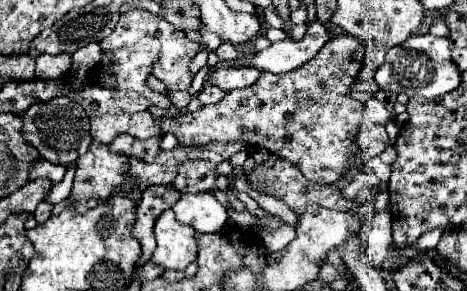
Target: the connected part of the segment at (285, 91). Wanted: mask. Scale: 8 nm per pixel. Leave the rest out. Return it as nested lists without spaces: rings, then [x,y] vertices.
[[[342,35],[322,47],[318,57],[302,69],[286,75],[262,73],[256,85],[234,89],[220,103],[202,105],[194,113],[182,111],[178,117],[158,123],[164,133],[174,133],[180,145],[202,147],[210,141],[244,141],[248,147],[266,147],[294,163],[306,179],[330,185],[356,159],[350,139],[362,125],[364,105],[350,97],[350,87],[362,69],[362,61],[362,43],[356,37]]]

